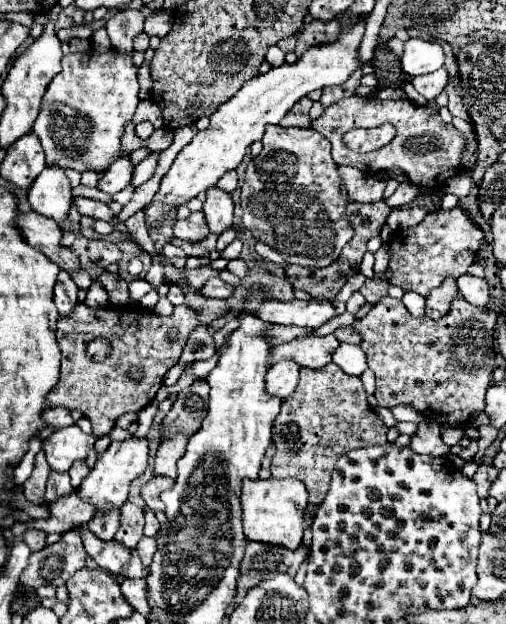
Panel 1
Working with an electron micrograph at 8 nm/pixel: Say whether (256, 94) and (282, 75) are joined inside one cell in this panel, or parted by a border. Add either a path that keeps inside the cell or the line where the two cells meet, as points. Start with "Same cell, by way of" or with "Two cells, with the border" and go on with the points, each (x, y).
Same cell, by way of (269, 83)

